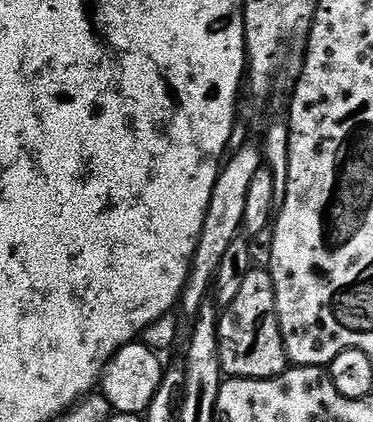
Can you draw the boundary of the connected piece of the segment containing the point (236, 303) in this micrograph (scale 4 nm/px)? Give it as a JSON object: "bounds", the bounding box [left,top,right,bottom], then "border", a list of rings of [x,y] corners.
{"bounds":[218,267,288,381],"border":[[[255,267],[244,275],[244,284],[232,303],[221,310],[218,318],[218,354],[227,378],[263,381],[279,377],[288,368],[284,339],[278,322],[276,287],[269,268]]]}

